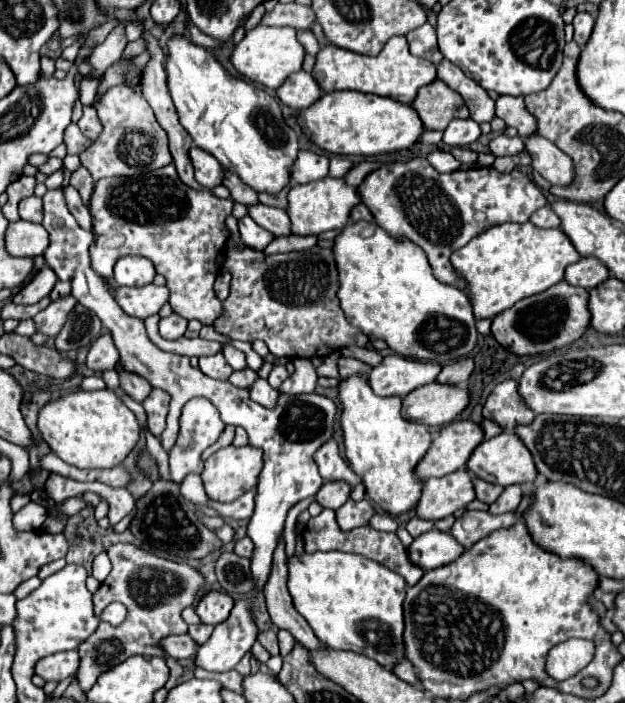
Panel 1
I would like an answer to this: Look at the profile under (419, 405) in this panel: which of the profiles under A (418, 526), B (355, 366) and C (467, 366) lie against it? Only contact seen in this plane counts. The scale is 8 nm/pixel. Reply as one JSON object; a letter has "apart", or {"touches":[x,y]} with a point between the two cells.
{"A":"apart","B":"apart","C":{"touches":[451,383]}}

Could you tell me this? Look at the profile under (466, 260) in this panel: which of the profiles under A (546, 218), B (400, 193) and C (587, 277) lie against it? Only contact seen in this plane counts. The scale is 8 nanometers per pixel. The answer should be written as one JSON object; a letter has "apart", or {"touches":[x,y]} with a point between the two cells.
{"A":{"touches":[541,227]},"B":{"touches":[471,239]},"C":{"touches":[567,266]}}

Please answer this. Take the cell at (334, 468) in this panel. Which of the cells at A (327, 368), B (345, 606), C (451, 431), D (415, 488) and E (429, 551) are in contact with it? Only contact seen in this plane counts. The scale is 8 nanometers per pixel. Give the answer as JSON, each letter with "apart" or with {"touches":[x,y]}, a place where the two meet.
{"A":"apart","B":"apart","C":"apart","D":{"touches":[351,467]},"E":"apart"}

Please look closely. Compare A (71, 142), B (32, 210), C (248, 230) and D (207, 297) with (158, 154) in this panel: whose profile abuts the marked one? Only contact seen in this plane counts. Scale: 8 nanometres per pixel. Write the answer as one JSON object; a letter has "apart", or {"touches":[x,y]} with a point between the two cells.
{"A":{"touches":[85,148]},"B":"apart","C":"apart","D":{"touches":[135,174]}}

